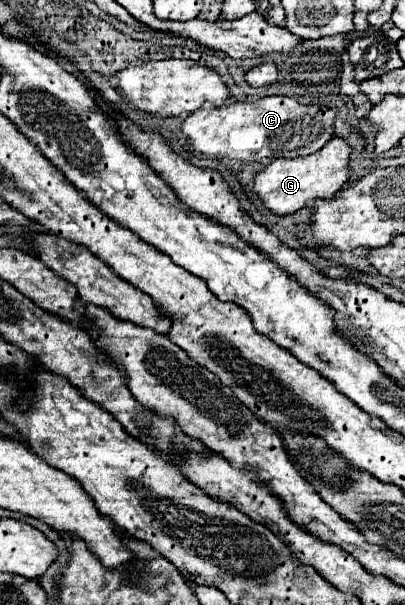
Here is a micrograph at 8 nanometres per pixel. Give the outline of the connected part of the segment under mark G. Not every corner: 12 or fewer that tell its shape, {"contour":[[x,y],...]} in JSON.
{"contour":[[352,148],[278,158],[254,176],[266,208],[292,214],[350,180]]}

